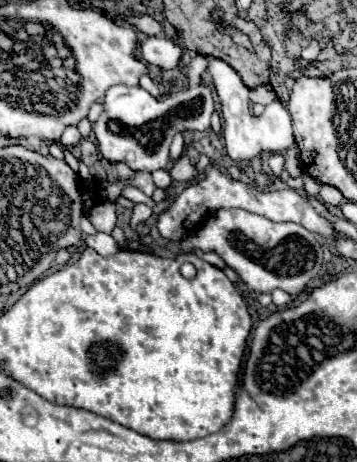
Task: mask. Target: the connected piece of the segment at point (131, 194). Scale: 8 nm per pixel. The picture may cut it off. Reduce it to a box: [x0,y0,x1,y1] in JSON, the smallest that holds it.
[121,186,156,207]

